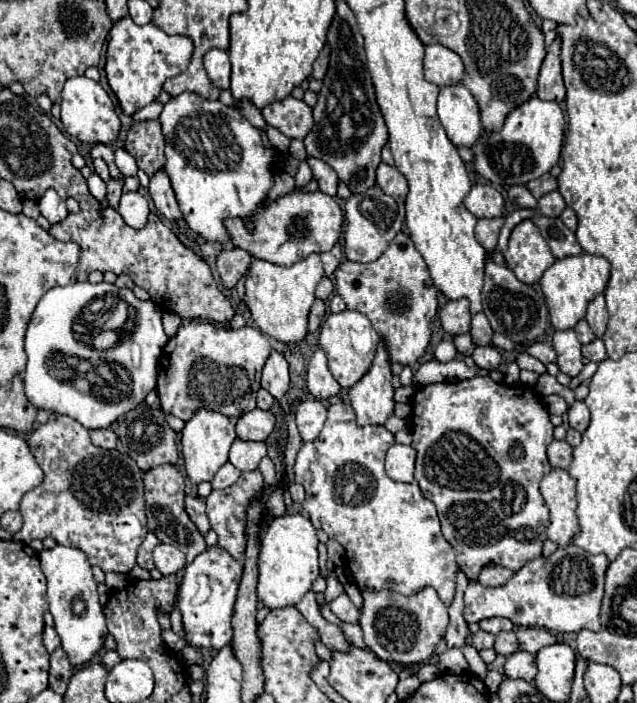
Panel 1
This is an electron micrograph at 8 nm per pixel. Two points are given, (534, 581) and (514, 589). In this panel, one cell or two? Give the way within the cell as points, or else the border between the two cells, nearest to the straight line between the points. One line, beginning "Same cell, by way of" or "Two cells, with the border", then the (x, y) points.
Same cell, by way of (522, 589)

